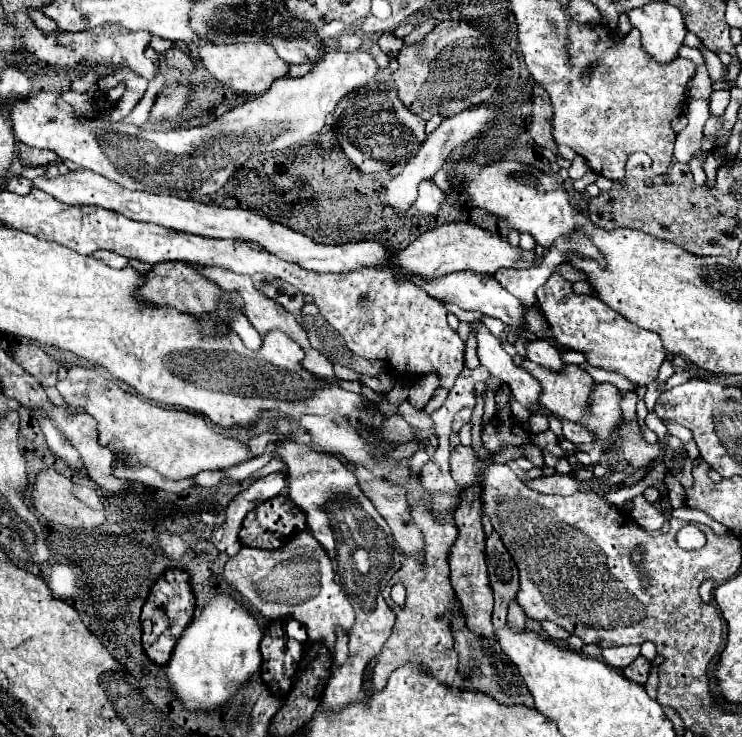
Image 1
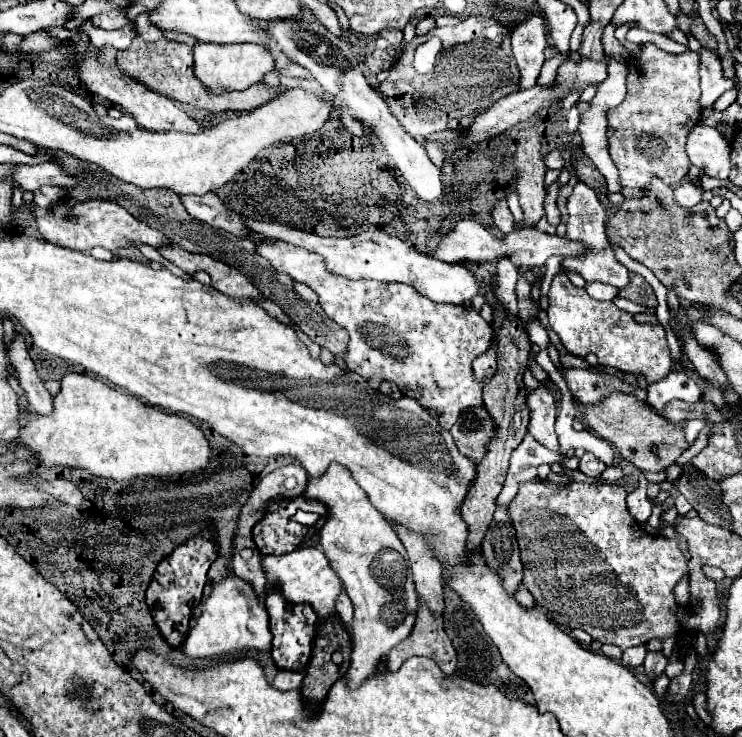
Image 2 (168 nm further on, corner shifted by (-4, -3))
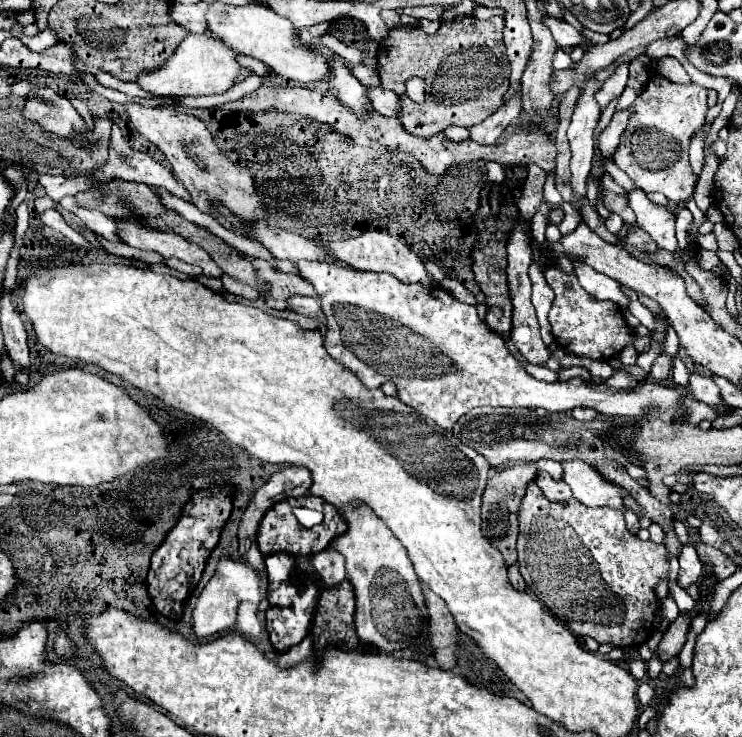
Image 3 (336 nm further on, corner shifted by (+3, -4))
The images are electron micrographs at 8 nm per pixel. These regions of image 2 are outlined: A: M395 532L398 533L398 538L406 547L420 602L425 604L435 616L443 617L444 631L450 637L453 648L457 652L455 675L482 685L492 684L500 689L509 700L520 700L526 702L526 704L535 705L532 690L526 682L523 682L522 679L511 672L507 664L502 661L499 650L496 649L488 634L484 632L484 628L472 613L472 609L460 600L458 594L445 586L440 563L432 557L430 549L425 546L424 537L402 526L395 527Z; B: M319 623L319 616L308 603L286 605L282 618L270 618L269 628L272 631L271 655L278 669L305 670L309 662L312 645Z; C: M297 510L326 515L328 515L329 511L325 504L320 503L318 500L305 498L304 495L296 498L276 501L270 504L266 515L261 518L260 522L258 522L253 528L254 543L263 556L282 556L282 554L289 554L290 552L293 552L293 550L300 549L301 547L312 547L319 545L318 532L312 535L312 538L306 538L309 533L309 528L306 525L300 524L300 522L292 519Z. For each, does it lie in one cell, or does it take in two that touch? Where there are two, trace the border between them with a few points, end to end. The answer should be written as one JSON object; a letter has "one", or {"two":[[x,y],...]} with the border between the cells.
{"A":{"two":[[444,584],[442,586],[444,592],[443,616]]},"B":"one","C":"one"}

